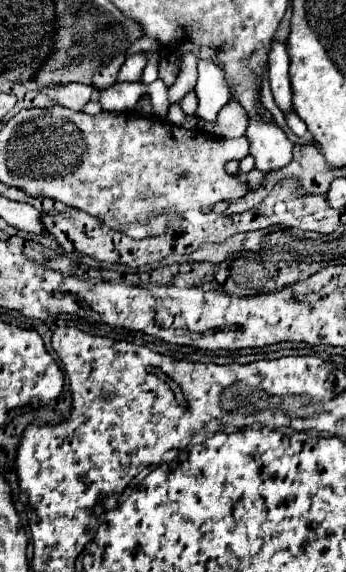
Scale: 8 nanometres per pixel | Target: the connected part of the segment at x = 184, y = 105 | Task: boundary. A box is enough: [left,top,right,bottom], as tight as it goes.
[179,92,197,114]

